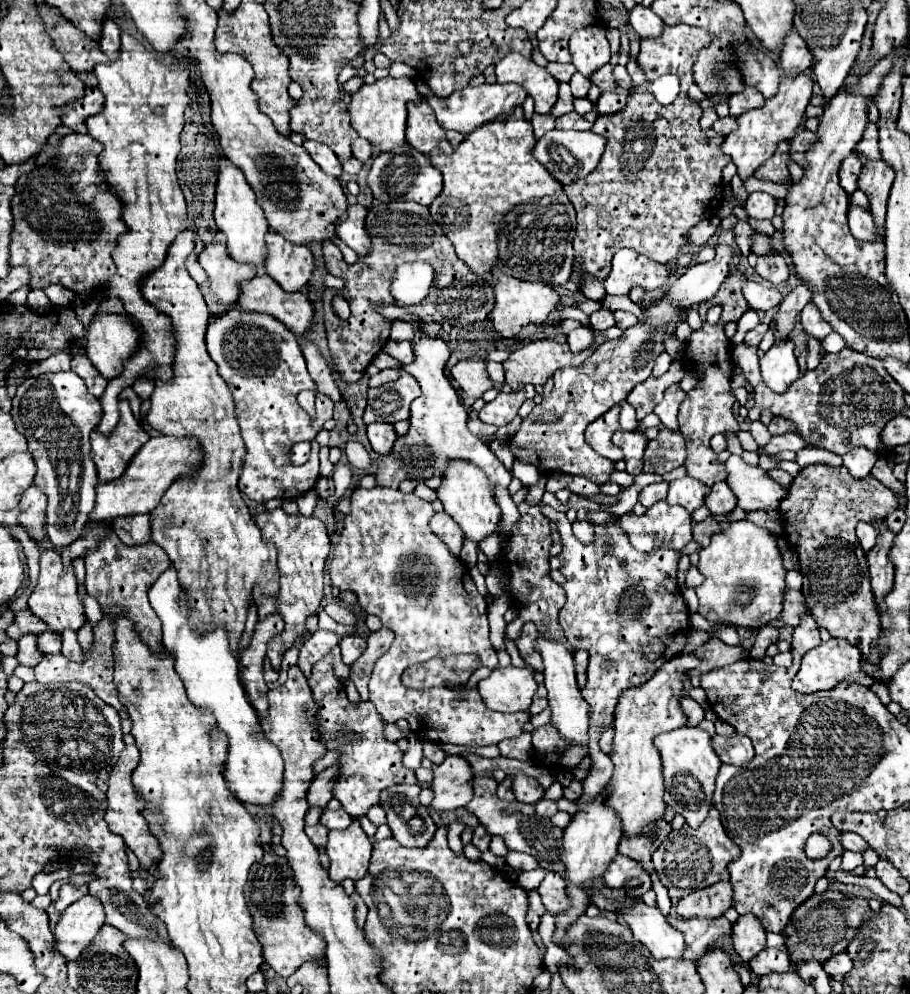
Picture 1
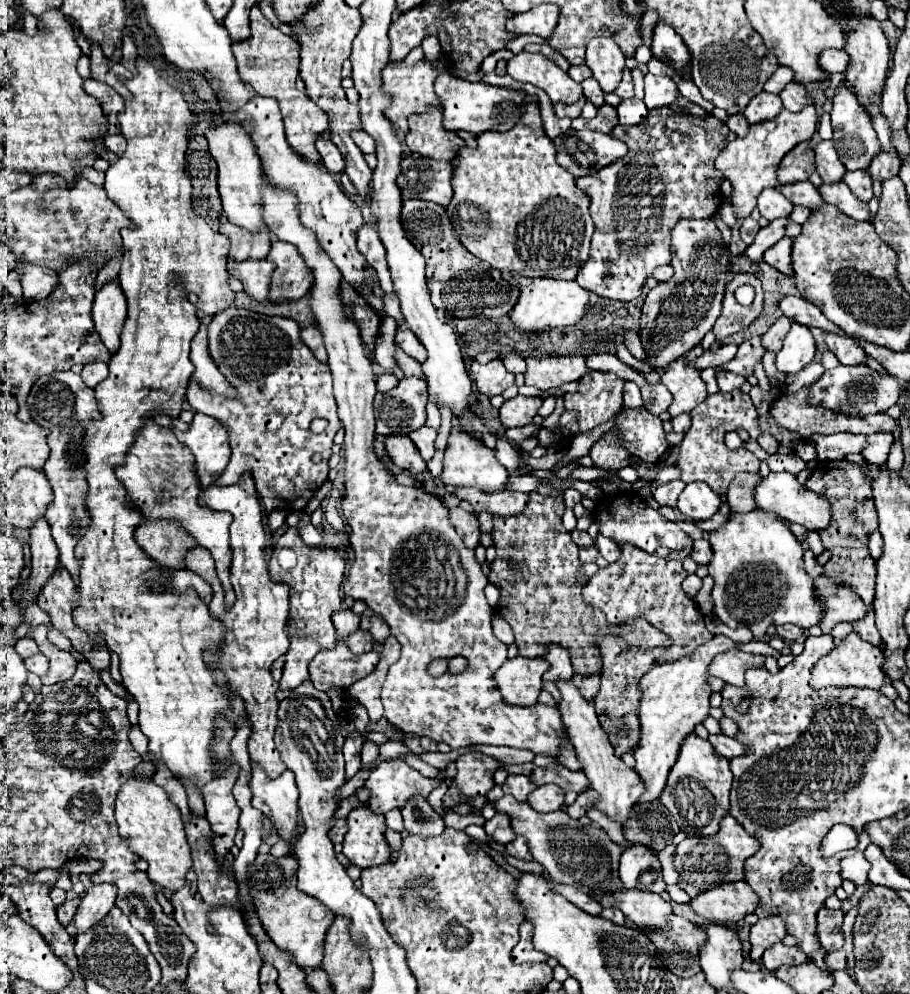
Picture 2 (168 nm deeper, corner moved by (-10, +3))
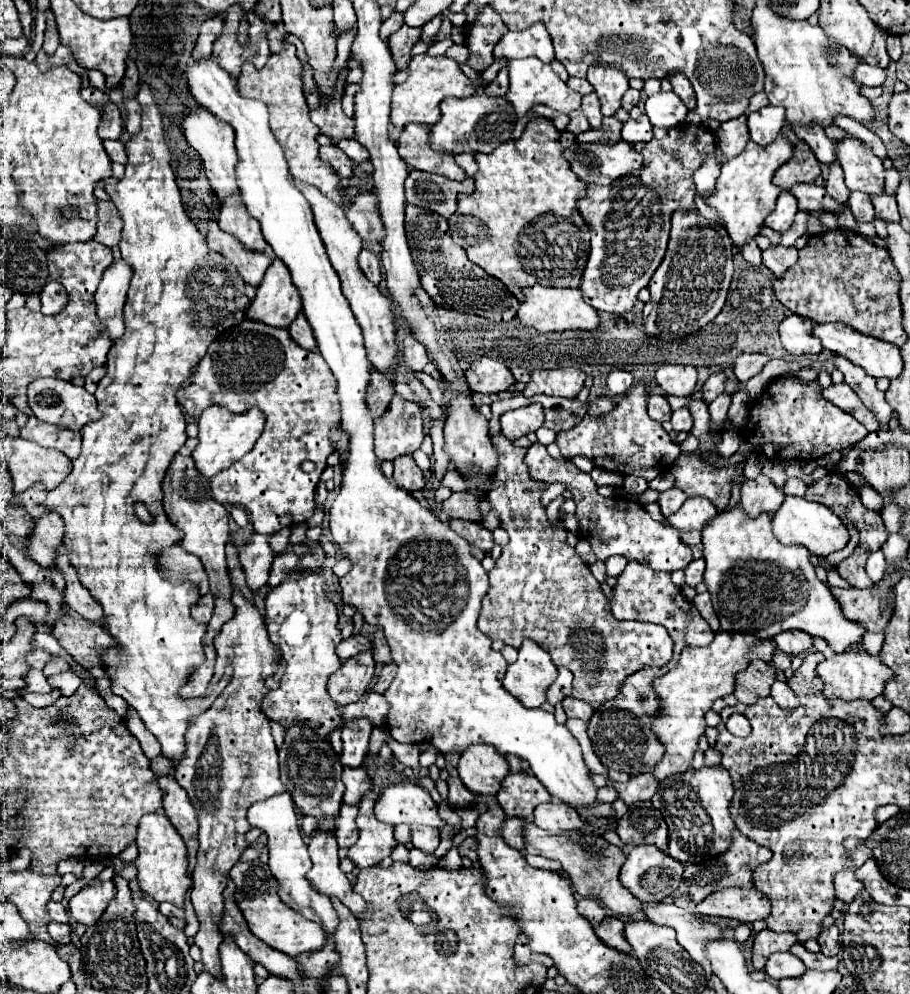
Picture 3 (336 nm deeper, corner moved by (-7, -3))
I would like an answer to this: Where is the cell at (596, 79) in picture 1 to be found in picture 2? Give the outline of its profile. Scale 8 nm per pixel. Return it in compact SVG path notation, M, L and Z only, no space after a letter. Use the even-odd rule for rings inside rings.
M624 70L624 78L620 82L620 86L616 88L616 94L626 100L626 98L634 98L634 84L632 84L632 74L630 70Z

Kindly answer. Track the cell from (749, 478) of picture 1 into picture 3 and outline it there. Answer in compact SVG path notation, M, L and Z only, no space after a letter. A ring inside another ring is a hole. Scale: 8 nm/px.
M785 496L783 506L775 512L771 512L771 524L773 534L783 544L801 544L815 556L827 556L835 550L841 550L849 542L849 532L843 526L841 518L837 518L827 506L819 506L819 502L809 502L799 496Z

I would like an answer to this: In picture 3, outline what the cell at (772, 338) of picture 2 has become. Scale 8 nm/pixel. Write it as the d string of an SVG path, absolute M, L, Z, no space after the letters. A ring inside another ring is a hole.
M739 354L733 362L733 372L739 382L747 382L751 376L759 374L763 366L771 360L767 354Z

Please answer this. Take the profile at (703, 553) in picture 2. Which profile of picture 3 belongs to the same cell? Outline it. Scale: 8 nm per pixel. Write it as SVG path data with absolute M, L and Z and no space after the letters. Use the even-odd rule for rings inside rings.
M695 558L685 568L685 584L695 588L699 582L703 582L703 572L705 572L705 558Z

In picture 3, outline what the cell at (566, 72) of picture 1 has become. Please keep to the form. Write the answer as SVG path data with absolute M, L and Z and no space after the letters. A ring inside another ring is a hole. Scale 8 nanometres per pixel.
M569 78L569 80L567 80L567 86L573 88L573 90L577 90L579 94L589 94L589 92L593 92L593 86L587 82L587 78Z

